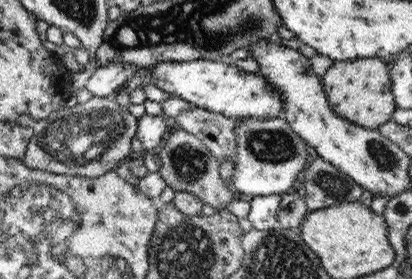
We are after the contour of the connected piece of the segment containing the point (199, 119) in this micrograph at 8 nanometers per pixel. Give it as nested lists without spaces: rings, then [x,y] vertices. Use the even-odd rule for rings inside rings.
[[[191,104],[191,107],[185,111],[182,111],[177,117],[175,117],[175,129],[186,131],[187,133],[193,134],[209,151],[209,154],[215,158],[219,163],[220,160],[225,156],[229,158],[231,162],[236,161],[235,154],[235,126],[239,120],[245,120],[245,118],[229,118],[225,115],[221,115],[217,112],[207,111]]]

